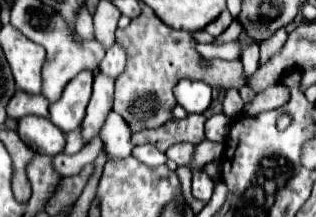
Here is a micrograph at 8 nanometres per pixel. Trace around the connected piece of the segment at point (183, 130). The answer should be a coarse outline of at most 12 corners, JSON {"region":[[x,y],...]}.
{"region":[[203,114],[173,118],[161,128],[133,134],[135,146],[165,152],[177,142],[201,142]]}

